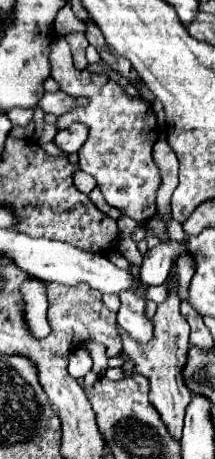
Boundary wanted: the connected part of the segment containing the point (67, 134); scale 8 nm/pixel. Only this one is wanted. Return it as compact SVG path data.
M72 123L68 129L58 131L58 135L54 137L54 143L62 149L64 155L70 155L70 153L76 153L84 145L86 137L88 137L88 127L80 123Z

